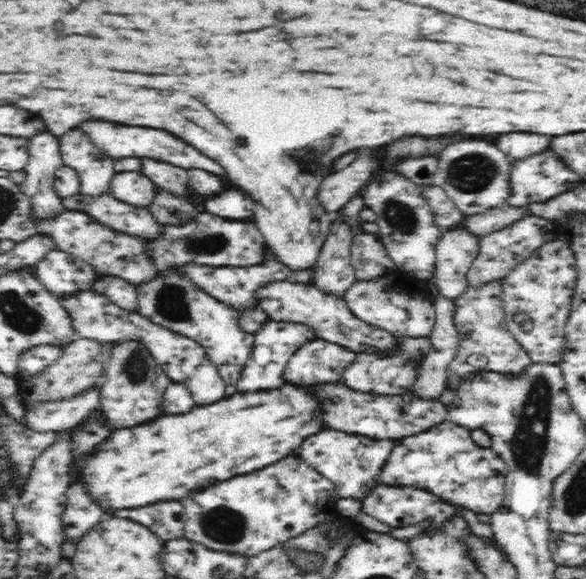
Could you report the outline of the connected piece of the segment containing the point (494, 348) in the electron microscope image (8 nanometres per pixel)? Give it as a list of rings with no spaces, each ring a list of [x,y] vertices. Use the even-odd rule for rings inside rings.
[[[502,280],[468,289],[455,302],[454,324],[460,337],[455,359],[448,365],[449,388],[456,391],[459,382],[475,372],[497,372],[515,375],[532,364],[529,354],[507,330],[502,309]]]

